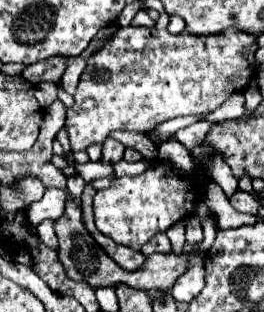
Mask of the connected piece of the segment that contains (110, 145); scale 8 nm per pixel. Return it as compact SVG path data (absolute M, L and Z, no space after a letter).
M106 139L104 147L102 147L102 159L100 159L100 163L104 163L104 165L116 165L122 159L122 153L124 153L124 145L120 141Z

